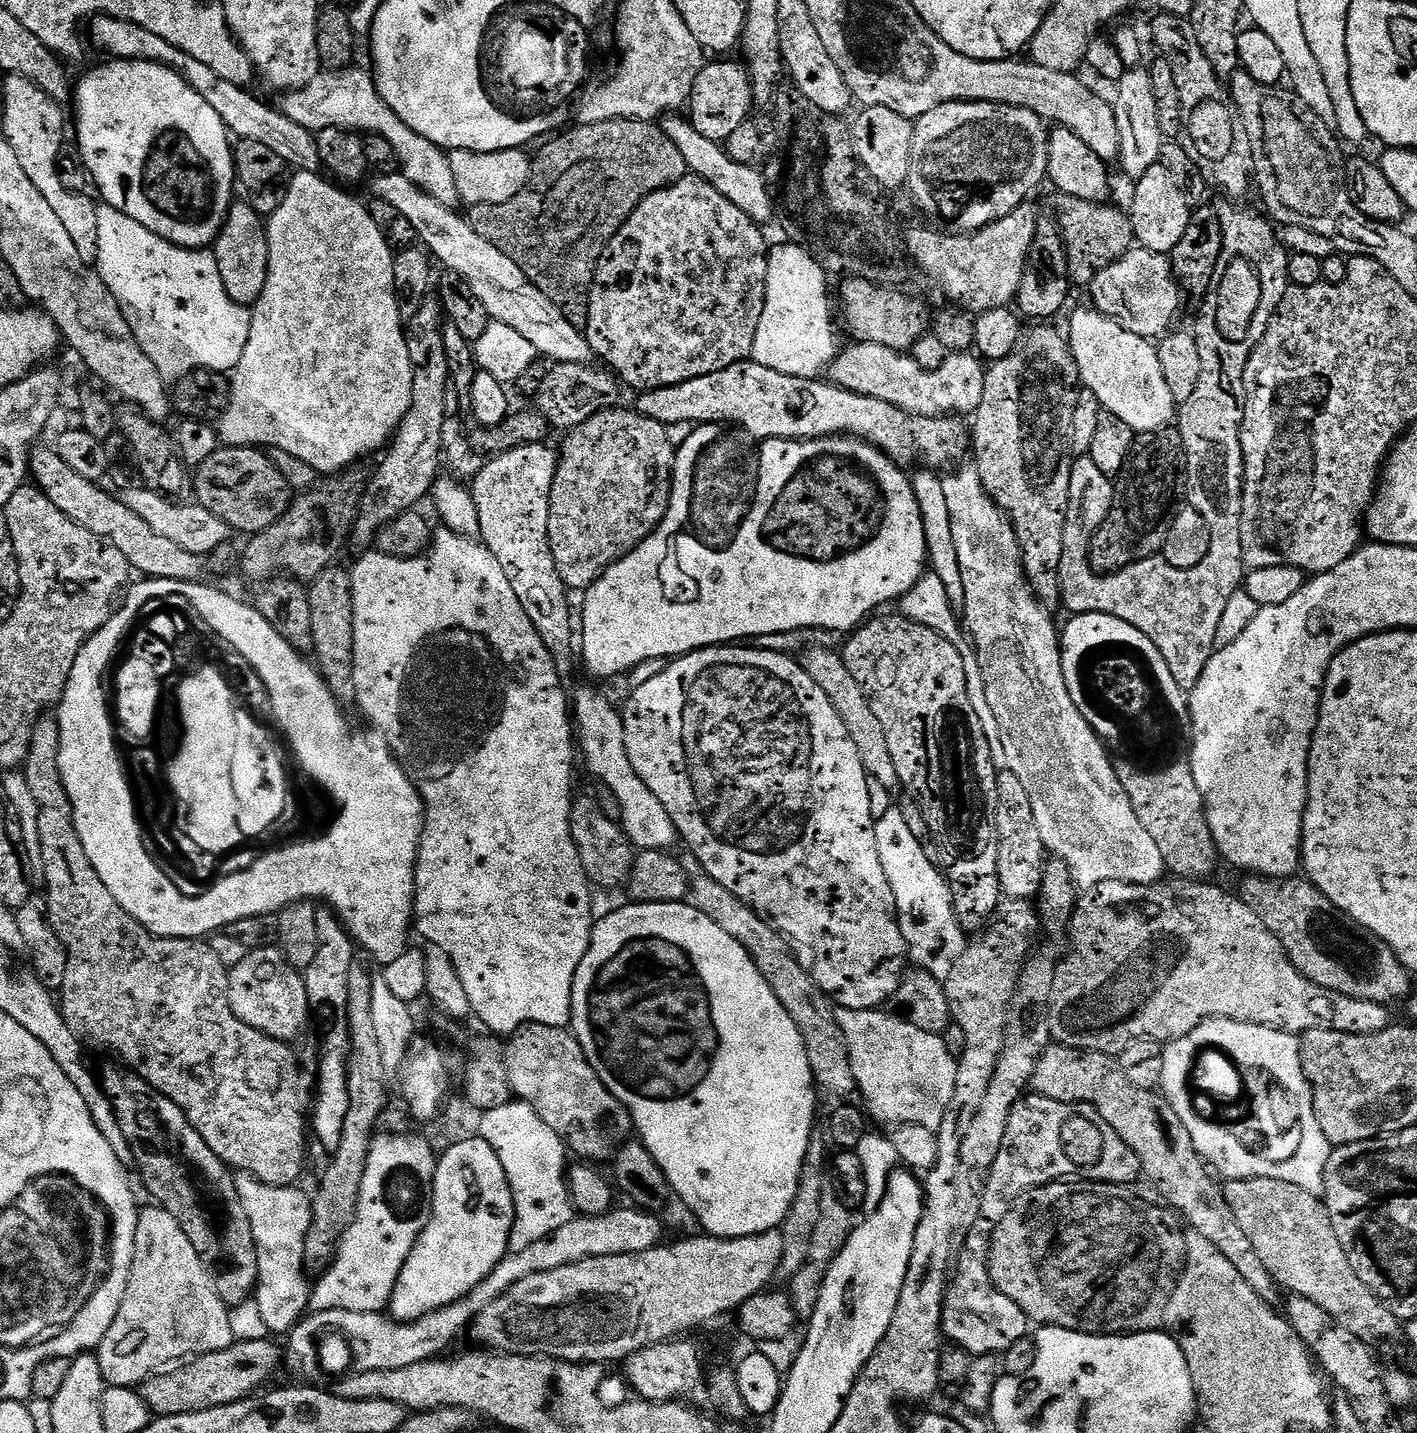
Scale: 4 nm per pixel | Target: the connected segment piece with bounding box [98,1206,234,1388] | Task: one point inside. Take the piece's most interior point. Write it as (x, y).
(171, 1312)

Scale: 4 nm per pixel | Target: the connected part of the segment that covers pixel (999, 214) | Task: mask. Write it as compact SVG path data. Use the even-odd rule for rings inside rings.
M977 100L946 102L942 106L934 106L930 114L915 117L912 129L914 138L910 146L907 191L912 191L912 196L922 211L936 216L943 210L943 200L951 194L952 188L956 192L968 188L968 201L956 216L957 233L977 232L979 228L1009 216L1014 209L1029 199L1028 195L1040 183L1045 183L1048 175L1049 129L1038 114L1025 108Z

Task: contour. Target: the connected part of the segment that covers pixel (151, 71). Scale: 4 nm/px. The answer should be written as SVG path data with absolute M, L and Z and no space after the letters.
M109 59L109 64L100 64L97 68L92 68L79 81L74 84L74 105L76 104L76 137L74 143L80 149L86 170L92 175L92 182L95 191L100 191L99 199L103 203L109 204L114 210L122 210L134 222L142 222L146 230L154 230L166 242L174 246L183 248L211 249L215 245L216 239L220 237L220 232L224 229L224 223L228 217L229 210L232 209L234 197L232 191L237 191L236 183L236 157L234 155L234 144L230 139L227 126L218 118L218 110L202 98L194 89L186 83L183 76L175 68L169 68L167 64L158 64L155 60L118 60Z

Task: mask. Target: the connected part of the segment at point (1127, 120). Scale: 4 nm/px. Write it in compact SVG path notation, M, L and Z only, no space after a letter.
M1135 67L1125 71L1124 77L1115 85L1116 100L1114 107L1116 110L1116 121L1118 122L1118 134L1120 135L1120 158L1119 167L1124 167L1124 172L1131 178L1139 178L1146 174L1155 164L1160 162L1160 148L1165 144L1166 137L1158 126L1158 102L1154 102L1154 86L1152 85L1151 71L1143 67Z

